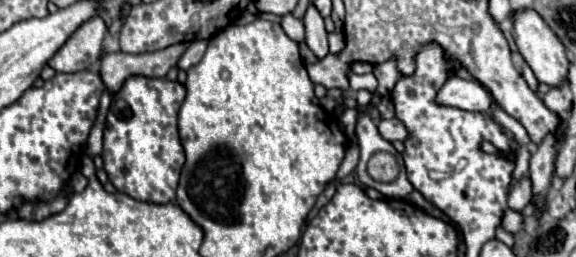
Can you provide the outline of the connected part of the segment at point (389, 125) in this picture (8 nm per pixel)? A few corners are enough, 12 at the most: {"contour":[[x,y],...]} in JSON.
{"contour":[[398,118],[380,120],[378,130],[386,140],[410,136]]}

